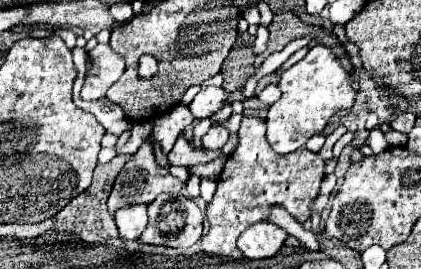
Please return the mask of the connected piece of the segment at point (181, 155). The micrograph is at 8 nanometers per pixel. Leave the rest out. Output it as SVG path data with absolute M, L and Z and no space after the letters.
M184 133L178 135L178 141L174 145L174 149L168 153L168 161L170 165L184 165L184 167L190 167L190 165L198 165L200 163L207 163L217 158L221 153L221 150L210 151L209 156L201 151L196 151L190 147L188 139L184 137Z

